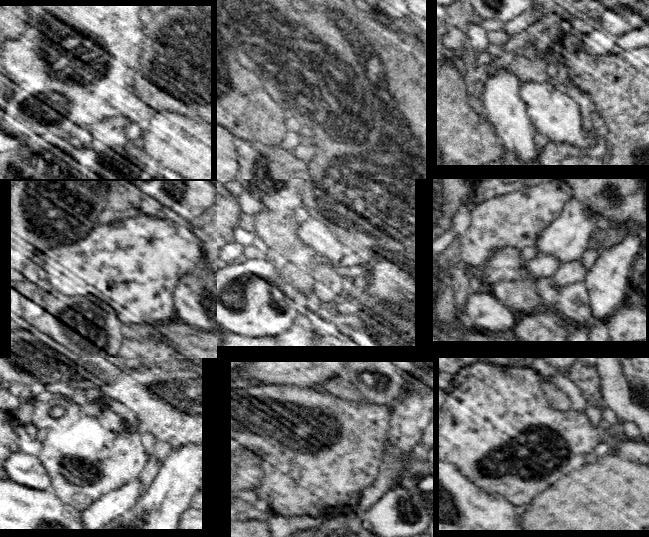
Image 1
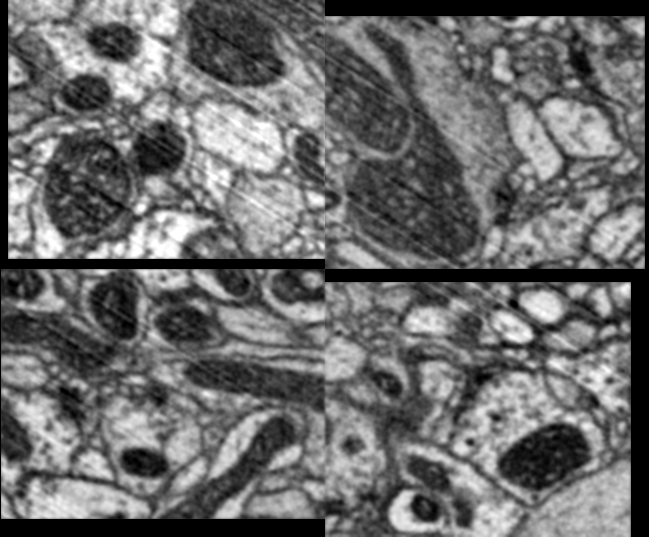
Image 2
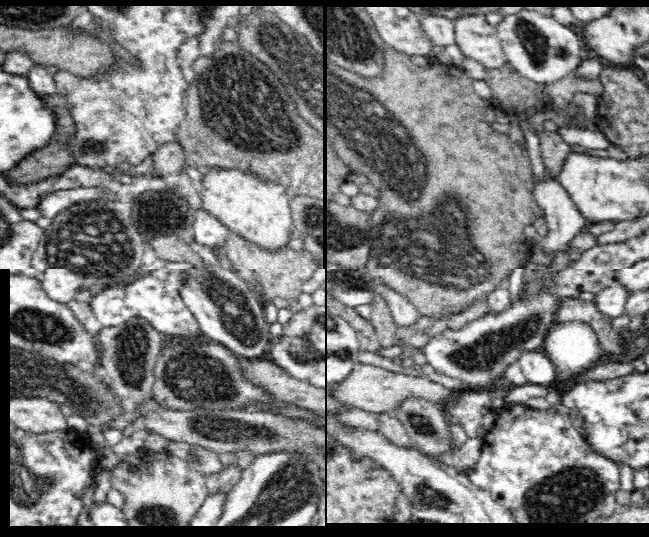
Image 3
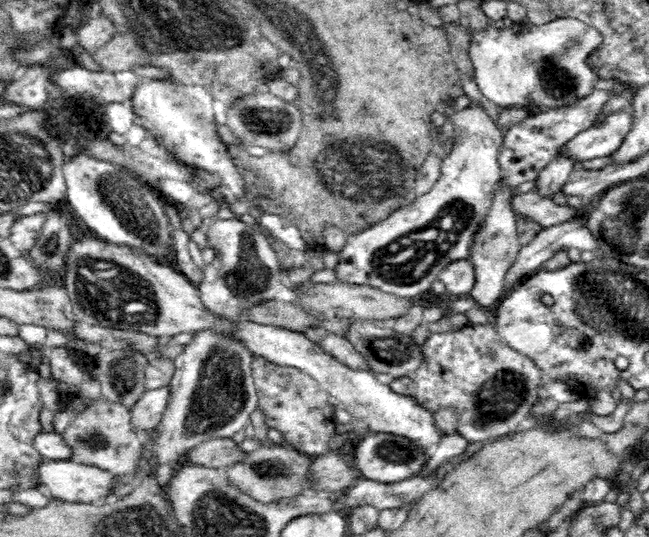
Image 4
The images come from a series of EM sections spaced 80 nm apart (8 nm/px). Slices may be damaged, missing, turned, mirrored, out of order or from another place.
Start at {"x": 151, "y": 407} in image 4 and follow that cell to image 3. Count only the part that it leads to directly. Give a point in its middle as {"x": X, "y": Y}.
{"x": 208, "y": 516}

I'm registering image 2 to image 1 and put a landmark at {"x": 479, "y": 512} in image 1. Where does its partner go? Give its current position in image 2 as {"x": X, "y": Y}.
{"x": 500, "y": 515}

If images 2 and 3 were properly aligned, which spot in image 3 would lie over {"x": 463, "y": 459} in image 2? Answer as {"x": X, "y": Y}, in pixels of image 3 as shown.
{"x": 482, "y": 494}

